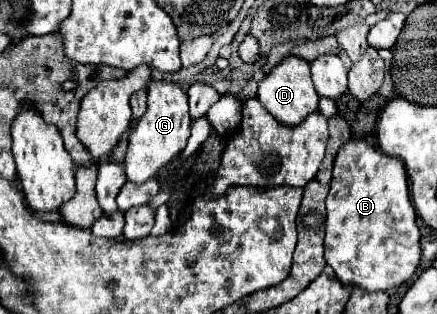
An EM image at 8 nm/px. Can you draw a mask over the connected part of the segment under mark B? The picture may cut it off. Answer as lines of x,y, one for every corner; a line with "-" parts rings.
349,139
335,157
333,179
331,179
329,187
331,189
329,189
329,195
327,195
327,221
325,221
325,261
327,261
327,265
333,267
339,281
343,285
361,287
365,291
387,291
387,289
393,289
393,287
399,287
399,285
407,283
411,279
411,275
415,273
419,261
421,261
421,231
417,227
417,213
415,213
415,207
411,203
411,193
409,193
409,187
407,187
407,173
405,173
403,163
399,159
391,159
389,155
383,155
381,151
377,151
373,145
369,145
363,139

